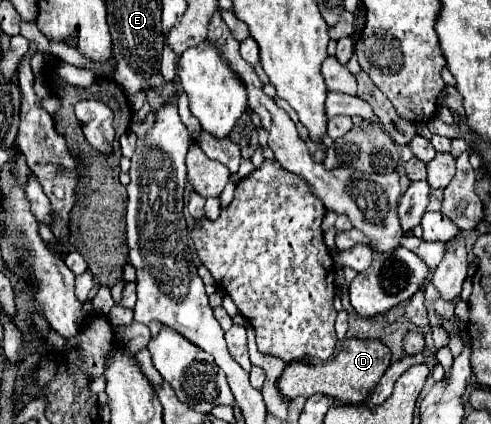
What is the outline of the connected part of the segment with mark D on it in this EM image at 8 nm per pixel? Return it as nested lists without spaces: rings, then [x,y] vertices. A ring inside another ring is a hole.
[[[346,338],[342,342],[340,352],[324,364],[318,366],[304,362],[288,364],[278,380],[278,390],[288,400],[294,400],[298,396],[308,398],[312,394],[324,394],[336,400],[338,404],[362,404],[376,388],[388,366],[390,366],[390,350],[380,340]]]

